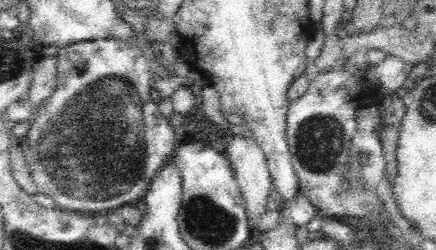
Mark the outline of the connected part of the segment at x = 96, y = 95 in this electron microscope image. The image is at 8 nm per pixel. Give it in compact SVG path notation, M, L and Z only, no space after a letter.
M121 39L71 43L65 49L59 49L56 56L55 91L39 105L29 122L30 129L19 141L36 191L51 196L57 208L78 213L99 211L107 214L122 205L143 200L151 179L176 149L170 118L163 116L151 99L151 85L155 82L158 65L153 64L139 46Z

